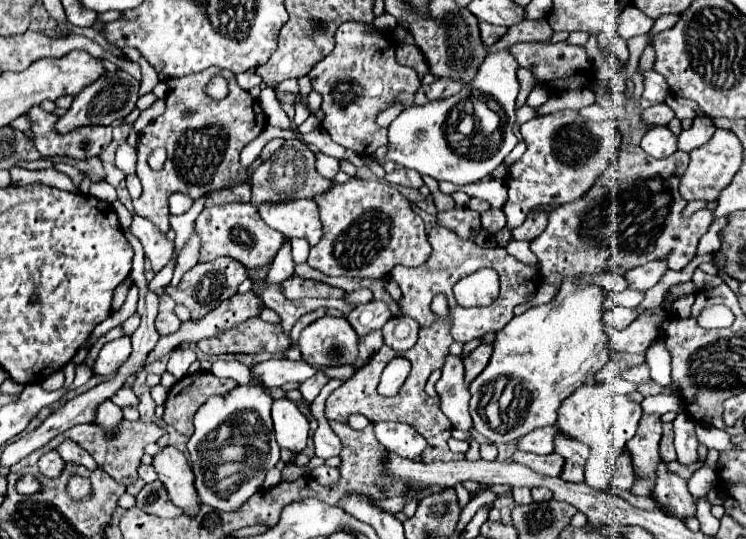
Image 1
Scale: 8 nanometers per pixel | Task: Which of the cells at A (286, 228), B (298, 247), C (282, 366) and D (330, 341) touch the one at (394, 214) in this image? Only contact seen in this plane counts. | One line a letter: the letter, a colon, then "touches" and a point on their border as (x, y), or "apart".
A: touches (321, 222)
B: touches (308, 254)
C: apart
D: apart

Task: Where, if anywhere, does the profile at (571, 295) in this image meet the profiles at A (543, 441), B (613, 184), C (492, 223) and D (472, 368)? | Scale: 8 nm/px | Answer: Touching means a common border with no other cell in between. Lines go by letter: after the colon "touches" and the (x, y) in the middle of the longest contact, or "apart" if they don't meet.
A: touches (535, 429)
B: touches (565, 277)
C: apart
D: touches (486, 365)

